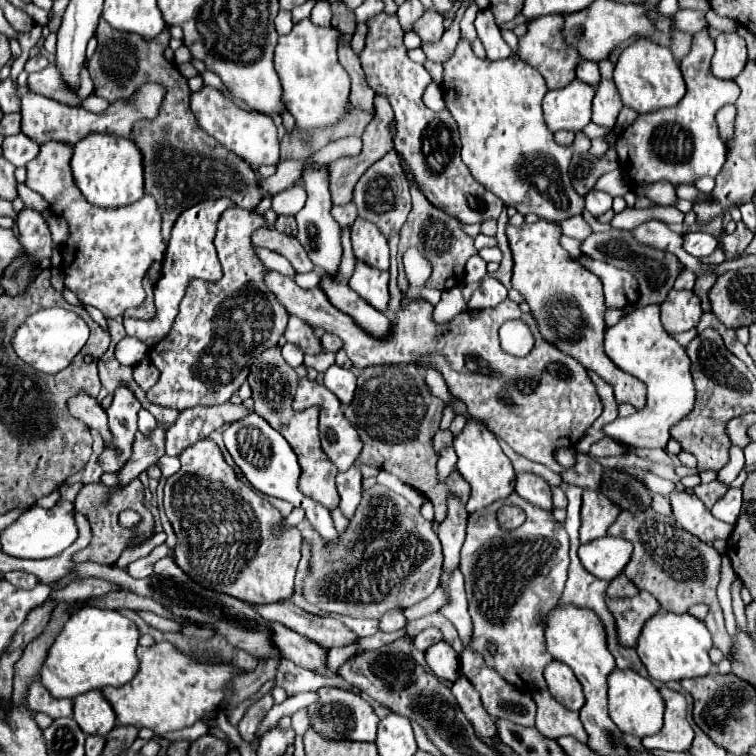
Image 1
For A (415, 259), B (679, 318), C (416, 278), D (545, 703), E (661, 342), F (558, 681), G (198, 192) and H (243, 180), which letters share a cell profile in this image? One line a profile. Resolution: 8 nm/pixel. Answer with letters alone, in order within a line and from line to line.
A C
B
D
E
F
G H

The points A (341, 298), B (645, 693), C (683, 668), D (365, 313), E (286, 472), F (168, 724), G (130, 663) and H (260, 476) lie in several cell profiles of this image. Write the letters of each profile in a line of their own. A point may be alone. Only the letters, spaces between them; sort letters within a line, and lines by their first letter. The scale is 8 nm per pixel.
A D
B
C
E H
F
G

